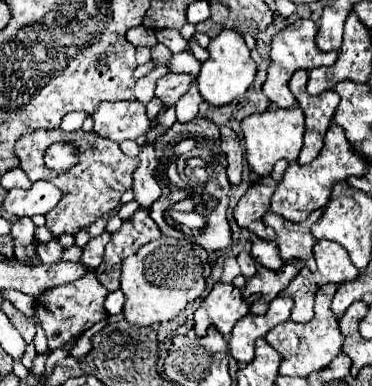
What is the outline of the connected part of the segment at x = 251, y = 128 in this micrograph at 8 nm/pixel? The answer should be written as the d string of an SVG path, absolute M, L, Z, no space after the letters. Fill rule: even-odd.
M295 106L295 108L277 108L277 110L265 110L261 114L251 114L243 118L241 130L243 130L245 158L249 168L259 176L267 176L273 170L277 160L281 158L289 162L297 160L303 146L303 132L305 132L303 110Z

